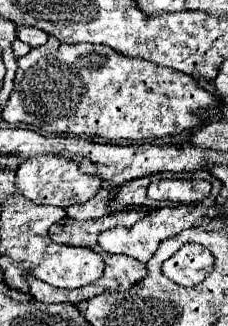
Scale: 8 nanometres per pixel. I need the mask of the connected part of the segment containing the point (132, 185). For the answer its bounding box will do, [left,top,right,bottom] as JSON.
[114,174,178,212]

